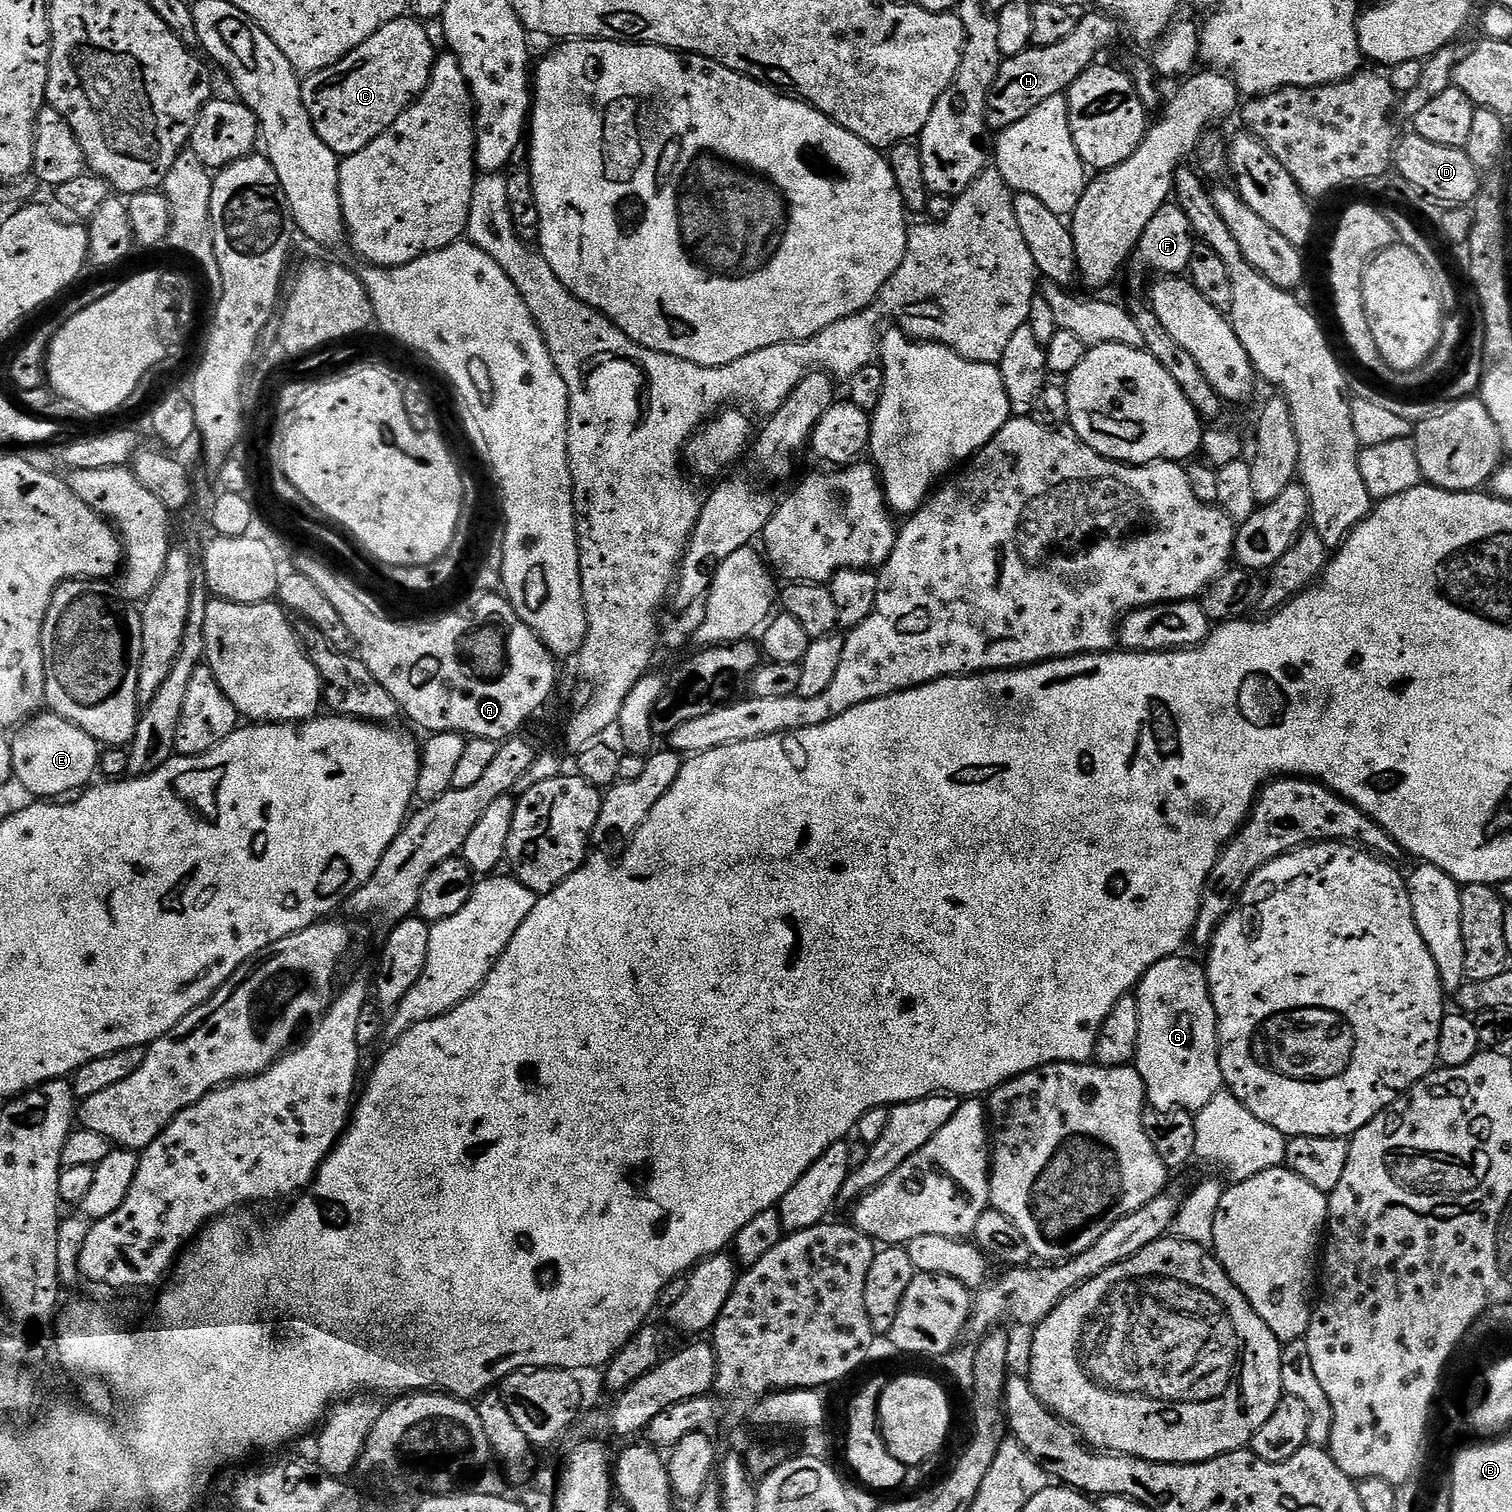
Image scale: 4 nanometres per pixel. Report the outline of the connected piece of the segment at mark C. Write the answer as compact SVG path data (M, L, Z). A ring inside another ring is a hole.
M405 14L394 22L386 22L362 46L350 50L334 66L309 72L303 77L300 89L310 122L335 152L343 158L370 146L391 124L409 108L424 87L432 81L438 49L432 45L421 21Z

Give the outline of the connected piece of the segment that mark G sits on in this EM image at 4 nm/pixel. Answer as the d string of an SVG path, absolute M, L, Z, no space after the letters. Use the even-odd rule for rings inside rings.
M1177 954L1166 958L1162 962L1158 962L1146 972L1140 979L1138 987L1135 989L1134 995L1138 1002L1138 1050L1134 1066L1138 1070L1138 1074L1144 1083L1144 1091L1146 1100L1149 1105L1158 1110L1166 1110L1172 1112L1176 1108L1181 1108L1183 1112L1197 1113L1202 1106L1206 1106L1206 1102L1210 1102L1210 1098L1214 1098L1214 1094L1222 1091L1224 1079L1222 1078L1222 1070L1220 1069L1220 1043L1216 1037L1216 1011L1214 1010L1214 1002L1210 998L1210 990L1208 989L1208 973L1203 967L1200 968L1192 960L1187 960L1184 954Z

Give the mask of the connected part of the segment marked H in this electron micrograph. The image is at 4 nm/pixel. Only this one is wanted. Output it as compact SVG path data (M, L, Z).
M1099 10L1092 11L1084 14L1089 16L1079 17L1075 30L1062 38L1062 42L1054 42L1054 46L1045 48L1033 46L1022 54L1001 59L1000 69L988 90L986 122L989 129L1003 130L1014 126L1014 122L1022 122L1022 118L1026 118L1026 114L1030 114L1030 110L1036 109L1041 102L1046 102L1046 98L1065 95L1068 87L1097 63L1099 56L1096 55L1106 51L1122 36L1117 21L1111 16Z

